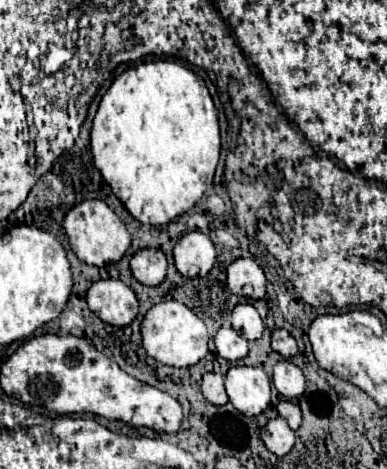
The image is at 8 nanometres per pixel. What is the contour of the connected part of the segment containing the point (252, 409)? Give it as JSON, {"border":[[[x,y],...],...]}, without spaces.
{"border":[[[232,367],[226,373],[226,393],[242,415],[256,417],[270,405],[270,379],[258,367]]]}

